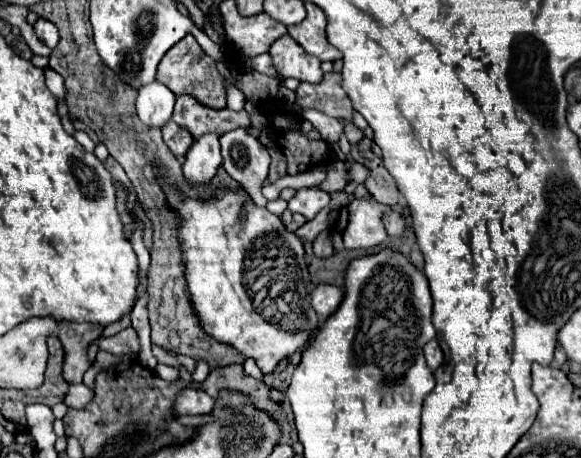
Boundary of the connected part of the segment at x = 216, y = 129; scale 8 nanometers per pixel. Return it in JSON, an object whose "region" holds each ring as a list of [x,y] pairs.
{"region":[[[191,95],[177,97],[173,121],[181,127],[185,127],[195,139],[199,139],[203,133],[219,133],[233,131],[235,127],[249,127],[247,111],[231,111],[231,109],[211,109],[205,105],[199,105]]]}

